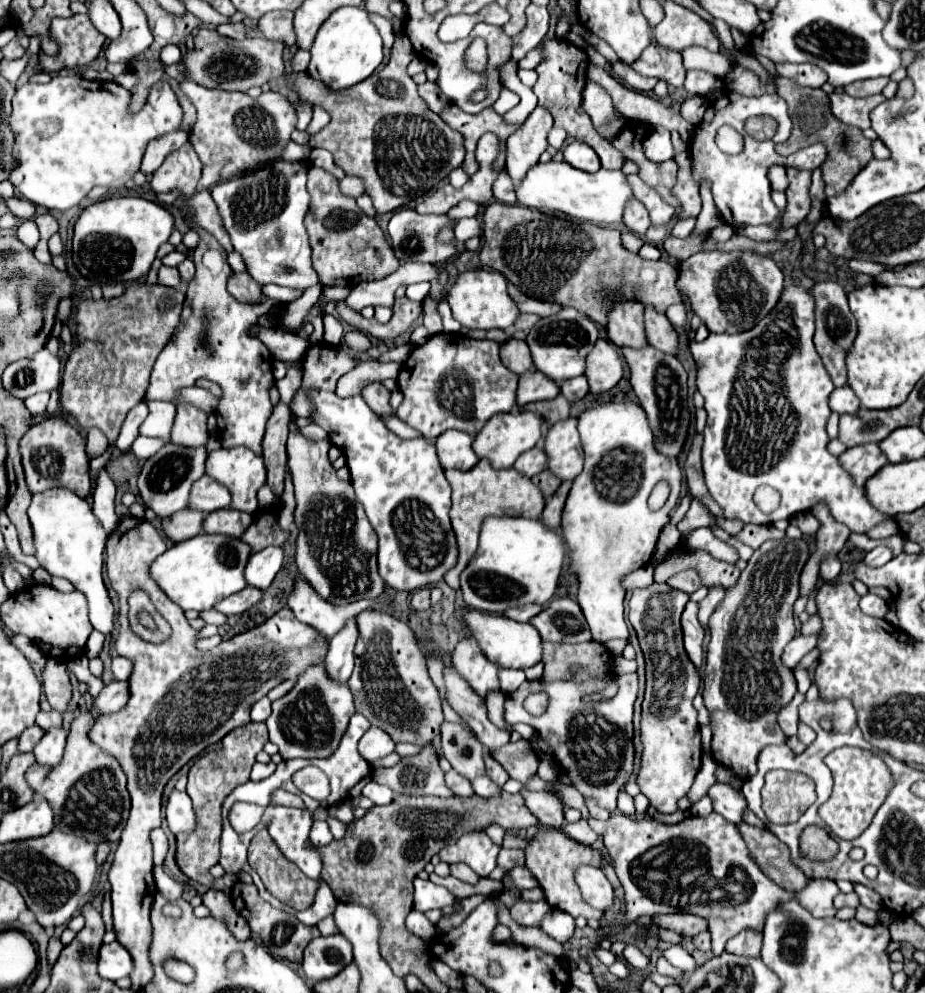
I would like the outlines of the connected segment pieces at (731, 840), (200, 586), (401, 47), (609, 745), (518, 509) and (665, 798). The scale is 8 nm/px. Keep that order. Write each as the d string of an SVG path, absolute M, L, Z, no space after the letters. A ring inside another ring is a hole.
M615 813L605 821L589 819L593 831L603 835L613 859L617 877L625 889L625 915L607 929L621 935L639 917L653 913L691 913L707 921L713 955L725 951L725 943L745 929L763 931L763 923L775 907L795 899L815 917L833 917L833 897L839 893L835 881L813 879L803 891L783 891L751 859L745 841L733 823L717 813L709 817L687 817L677 825L657 823L651 817L641 821Z
M199 533L197 537L175 543L171 549L159 555L159 559L151 563L151 579L155 579L155 583L165 591L165 595L183 611L205 611L215 607L225 597L245 589L247 583L243 577L243 569L249 555L251 549L241 539Z
M397 35L393 49L391 49L391 59L389 63L371 75L371 79L365 79L363 83L347 89L347 91L331 91L323 83L311 79L307 73L287 73L287 89L295 91L301 103L309 103L311 107L323 107L329 115L331 121L329 125L319 133L311 137L311 147L321 147L327 149L335 163L347 173L363 179L365 193L371 197L373 207L377 213L387 213L395 211L399 207L409 205L411 201L423 197L429 189L439 185L447 175L463 163L465 157L465 145L463 145L463 135L459 135L455 129L447 127L439 115L435 115L427 103L417 93L415 81L407 73L407 65L415 57L415 51L405 35Z
M619 675L619 683L621 683L621 689L613 699L605 699L605 701L597 701L597 703L581 701L579 699L579 685L583 685L583 683L573 683L573 681L555 681L555 683L543 683L543 679L525 681L517 691L505 695L505 719L509 723L521 721L521 723L531 725L537 731L537 735L549 743L549 747L553 749L555 763L561 767L563 773L567 773L567 777L571 779L571 785L577 791L581 791L585 797L597 799L597 805L607 809L609 813L615 811L617 793L623 789L625 781L633 773L633 741L631 739L633 739L633 703L637 699L637 677L633 683L633 681L625 681ZM531 691L549 693L549 707L541 717L533 717L523 709L523 699Z
M481 459L469 471L449 469L449 471L445 471L445 477L453 487L453 505L451 505L449 517L451 517L453 531L457 535L457 543L459 543L459 561L445 575L445 583L457 591L459 589L459 575L467 567L469 559L473 557L473 553L477 549L477 537L479 537L479 529L481 529L483 519L487 515L517 515L517 517L539 519L545 503L543 503L543 495L541 495L539 487L535 487L529 477L517 473L515 469L495 471L487 459Z
M655 583L645 589L635 589L629 601L629 623L637 631L637 639L645 655L645 671L647 671L645 699L641 705L643 709L641 711L643 755L641 755L641 769L637 775L637 785L641 787L641 793L651 801L651 805L661 813L677 811L677 801L687 795L701 767L701 735L699 735L697 711L691 703L699 691L701 677L683 649L683 633L679 625L679 619L681 619L681 613L687 601L689 601L689 595L685 595L683 591L673 591L671 587L655 587Z

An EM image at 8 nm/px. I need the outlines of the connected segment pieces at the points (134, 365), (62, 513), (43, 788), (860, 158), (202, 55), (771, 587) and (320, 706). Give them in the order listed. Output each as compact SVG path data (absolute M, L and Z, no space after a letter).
M129 283L121 297L79 303L79 343L65 363L61 405L77 419L83 431L99 427L109 443L115 443L127 411L145 397L151 367L179 323L183 301L185 293L175 287Z
M63 487L47 489L43 493L33 495L29 507L29 521L35 535L35 549L37 549L35 557L41 563L41 567L45 567L51 575L65 577L67 581L71 581L73 587L87 597L91 625L103 635L111 635L111 631L115 629L113 623L115 607L111 603L111 597L107 593L101 575L107 533L103 531L99 519L95 519L89 503Z
M91 713L79 715L71 723L61 763L51 769L35 763L27 769L25 779L37 795L41 795L43 799L47 799L47 803L51 803L55 815L55 827L59 831L91 839L93 843L101 841L117 843L129 815L129 793L125 787L127 777L113 757L109 757L95 743L91 743L89 731L93 723L95 721Z
M777 77L775 85L777 85L777 93L787 101L789 115L793 119L791 137L785 143L777 145L777 151L781 155L789 155L805 145L811 145L811 143L823 139L823 145L827 147L827 159L823 161L823 165L819 169L821 169L823 181L825 181L825 195L841 193L851 183L851 179L861 171L861 167L865 167L867 161L873 159L871 141L863 137L861 129L839 123L839 119L835 119L835 115L829 109L829 97L823 89L801 87L785 77Z
M201 27L195 35L195 51L185 55L187 63L187 79L197 81L209 89L225 89L225 91L247 91L251 87L261 87L269 79L285 77L283 71L283 47L285 43L269 41L269 39L251 39L245 37L241 41L219 35L215 29Z
M799 539L767 541L747 561L739 581L725 591L723 603L709 617L711 641L707 651L703 699L711 715L713 759L749 779L757 771L757 755L769 745L783 745L777 713L797 693L791 669L783 667L783 647L795 635L793 603L799 597L799 573L809 559L809 545Z
M321 661L307 667L297 685L285 697L273 701L273 713L265 725L269 729L269 741L279 747L283 759L329 757L339 747L343 731L347 729L353 713L355 707L349 687L331 681Z

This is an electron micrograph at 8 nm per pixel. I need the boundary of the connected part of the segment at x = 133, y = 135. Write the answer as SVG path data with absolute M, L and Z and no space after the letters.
M55 75L49 83L25 83L17 89L13 97L13 111L11 111L11 131L15 135L13 143L13 157L17 167L11 171L9 181L21 191L25 199L33 205L41 205L49 211L67 211L83 201L87 193L101 185L109 189L119 189L129 181L141 165L145 147L149 141L159 139L167 133L179 131L183 109L177 101L177 95L169 87L169 83L155 83L151 87L147 103L135 115L127 115L127 101L129 91L115 83L115 91L107 89L109 83L103 81L87 81L79 75Z

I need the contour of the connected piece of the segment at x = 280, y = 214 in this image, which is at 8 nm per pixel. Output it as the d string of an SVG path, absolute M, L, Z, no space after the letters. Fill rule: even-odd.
M275 161L255 173L233 177L211 189L223 225L231 235L233 249L243 257L247 273L259 283L307 289L319 283L311 267L311 247L303 219L309 211L305 187L307 165L303 161ZM283 269L289 269L287 273Z

